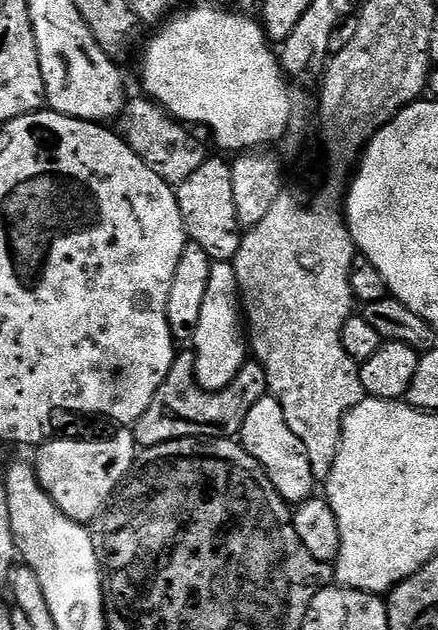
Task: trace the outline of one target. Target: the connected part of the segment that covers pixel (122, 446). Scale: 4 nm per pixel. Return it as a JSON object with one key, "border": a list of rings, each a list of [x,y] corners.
{"border":[[[120,429],[109,439],[56,439],[39,444],[35,452],[36,477],[54,505],[75,523],[91,524],[108,505],[109,499],[131,469],[138,454],[136,436],[131,430]]]}

